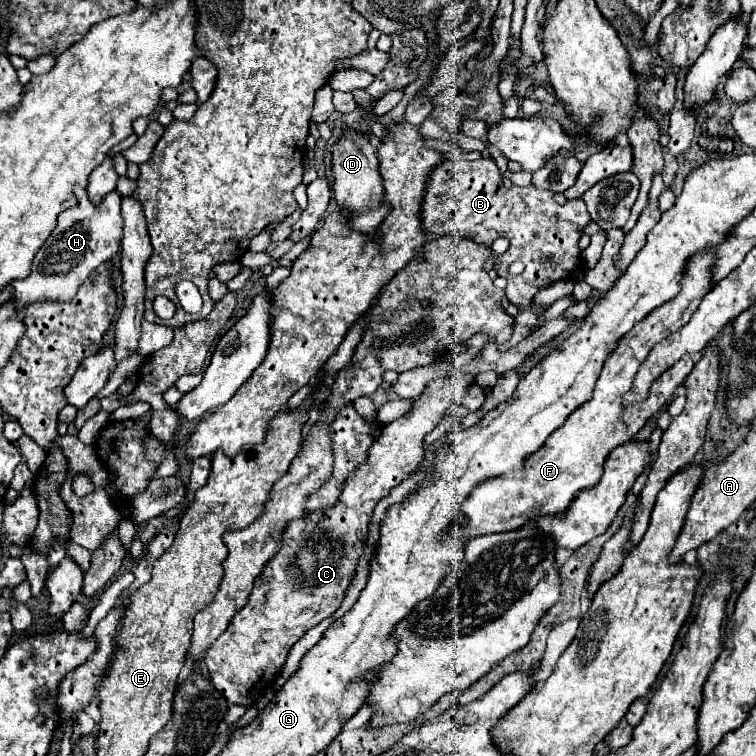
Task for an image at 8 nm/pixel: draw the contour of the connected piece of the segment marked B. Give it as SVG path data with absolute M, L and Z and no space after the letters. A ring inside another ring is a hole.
M454 157L442 161L430 175L422 203L422 223L430 233L458 233L484 245L492 245L499 237L508 239L510 247L498 257L496 271L508 281L504 289L506 299L520 309L526 309L542 287L580 275L582 259L578 239L582 229L590 223L590 215L582 199L558 205L554 193L536 189L534 185L506 189L498 167L490 157L478 161L462 161ZM512 261L522 261L526 265L522 275L512 277L508 273Z

